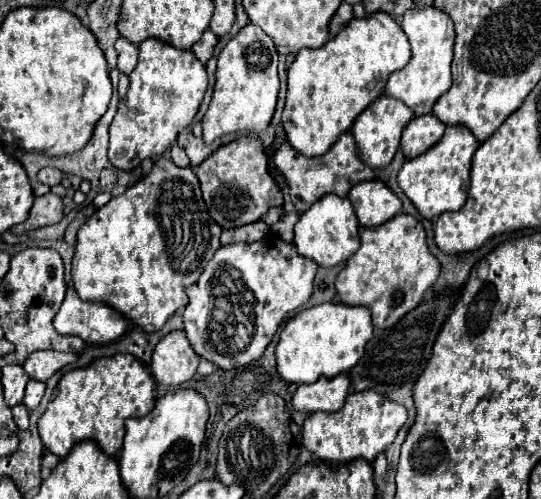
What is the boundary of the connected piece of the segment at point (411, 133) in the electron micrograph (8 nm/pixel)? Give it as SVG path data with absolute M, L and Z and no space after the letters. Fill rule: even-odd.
M418 115L402 131L402 153L414 159L440 141L446 125L436 115Z

